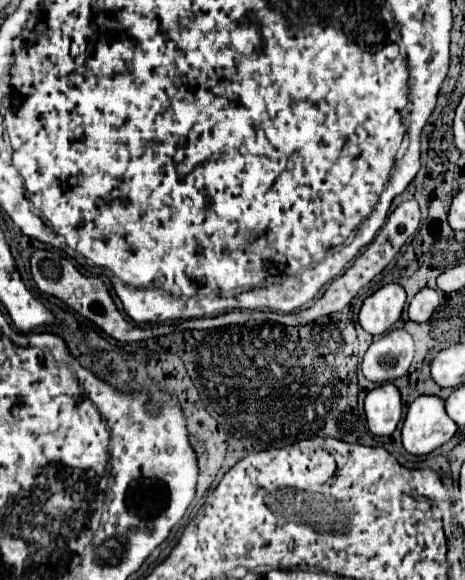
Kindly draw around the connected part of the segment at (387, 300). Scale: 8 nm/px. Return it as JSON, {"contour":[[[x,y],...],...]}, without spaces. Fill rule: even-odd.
{"contour":[[[388,283],[372,293],[358,313],[358,321],[370,335],[384,335],[402,315],[406,293],[400,285]]]}

